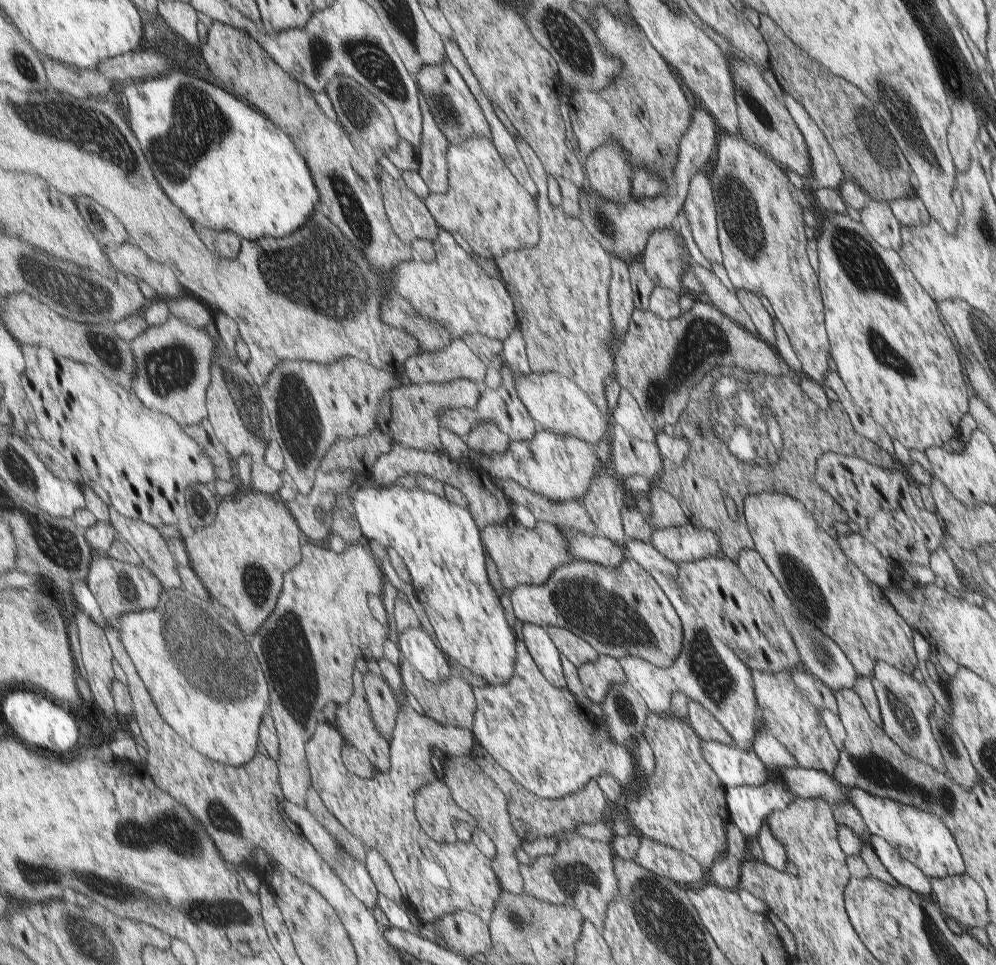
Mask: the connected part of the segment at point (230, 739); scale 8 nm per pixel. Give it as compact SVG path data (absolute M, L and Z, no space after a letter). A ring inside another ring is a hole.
M185 588L169 589L162 591L162 602L157 608L125 613L119 622L118 630L128 650L129 656L133 659L138 673L144 679L144 683L150 690L152 699L156 702L159 712L179 736L182 736L183 739L202 755L212 760L217 760L217 762L223 763L224 765L240 767L255 758L257 748L261 746L261 723L265 720L265 714L268 713L268 710L273 710L272 687L268 685L269 679L265 674L265 670L262 669L257 654L253 652L253 646L249 646L249 638L245 638L245 632L241 632L241 628L235 624L235 620L228 608L220 606L213 599L206 601L204 598L199 598Z

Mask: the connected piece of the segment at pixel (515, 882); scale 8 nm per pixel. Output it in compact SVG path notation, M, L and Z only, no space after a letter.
M447 754L446 762L443 763L443 780L449 785L456 801L478 820L477 827L489 834L496 842L498 855L493 861L493 866L501 886L505 891L522 895L525 892L525 877L520 871L521 864L516 852L524 840L520 838L512 825L505 793L490 776L480 769L473 755L459 757L457 754Z

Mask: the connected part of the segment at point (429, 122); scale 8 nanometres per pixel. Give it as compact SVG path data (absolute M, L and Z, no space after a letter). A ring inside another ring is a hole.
M422 91L420 103L424 113L424 137L422 138L422 147L418 152L419 158L421 158L420 175L431 193L444 195L450 189L450 166L448 163L450 142L448 136L443 134L442 128L439 128Z

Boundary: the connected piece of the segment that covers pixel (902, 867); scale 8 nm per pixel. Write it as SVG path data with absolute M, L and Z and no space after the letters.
M871 835L869 845L879 862L896 882L922 897L929 897L929 883L925 874L908 859L905 859L891 844L877 835Z

